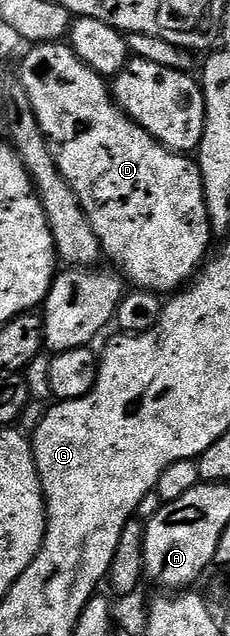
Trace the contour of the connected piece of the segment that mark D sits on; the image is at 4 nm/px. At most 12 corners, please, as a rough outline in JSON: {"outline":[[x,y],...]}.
{"outline":[[66,43],[18,83],[136,289],[171,294],[213,243],[203,179]]}

